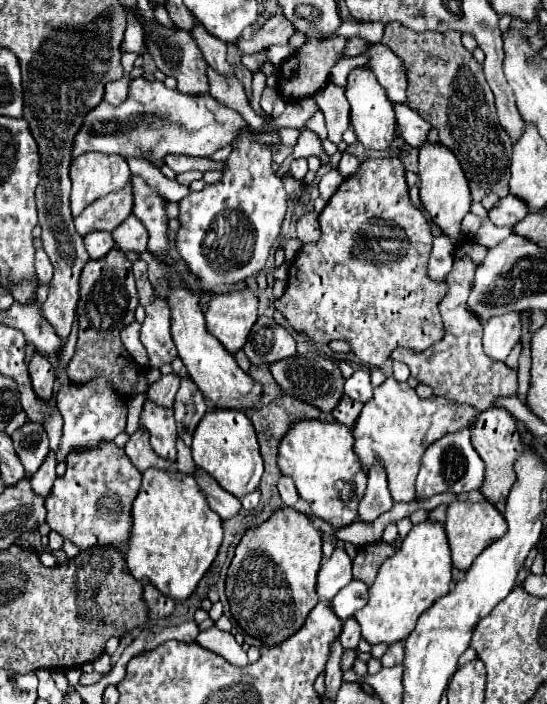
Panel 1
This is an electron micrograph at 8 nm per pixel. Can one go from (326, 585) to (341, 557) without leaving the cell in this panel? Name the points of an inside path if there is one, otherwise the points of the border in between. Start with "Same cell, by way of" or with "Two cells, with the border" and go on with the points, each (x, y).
Same cell, by way of (332, 571)

